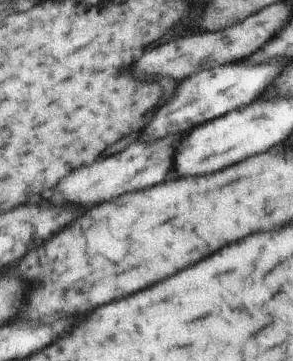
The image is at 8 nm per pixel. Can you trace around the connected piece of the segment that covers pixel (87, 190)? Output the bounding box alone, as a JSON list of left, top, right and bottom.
[51,133,185,205]

